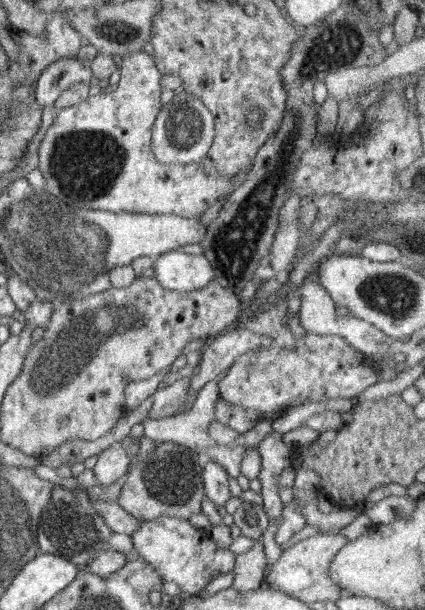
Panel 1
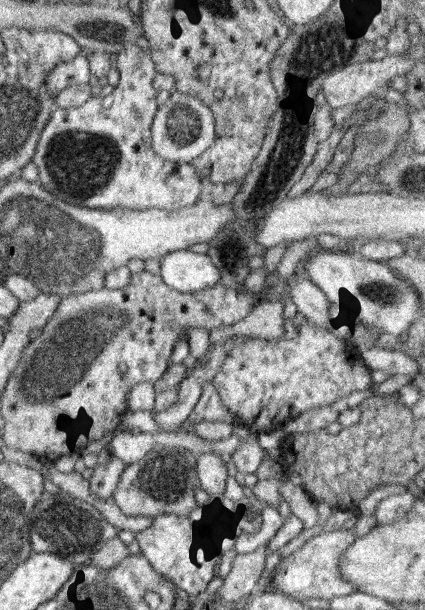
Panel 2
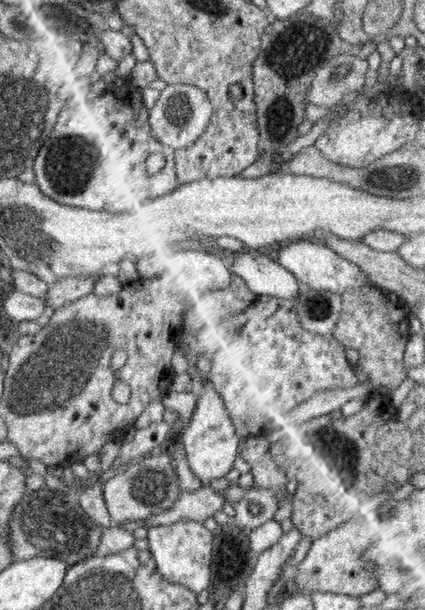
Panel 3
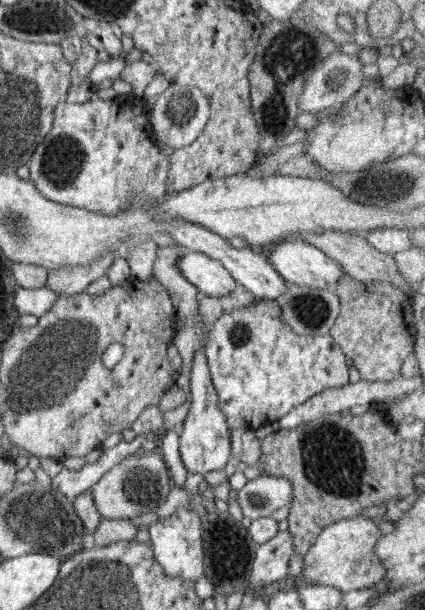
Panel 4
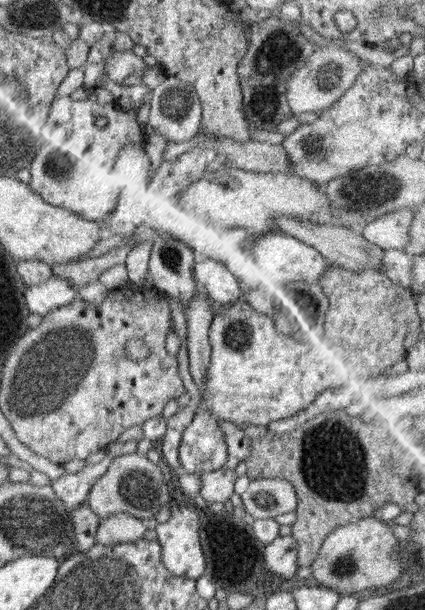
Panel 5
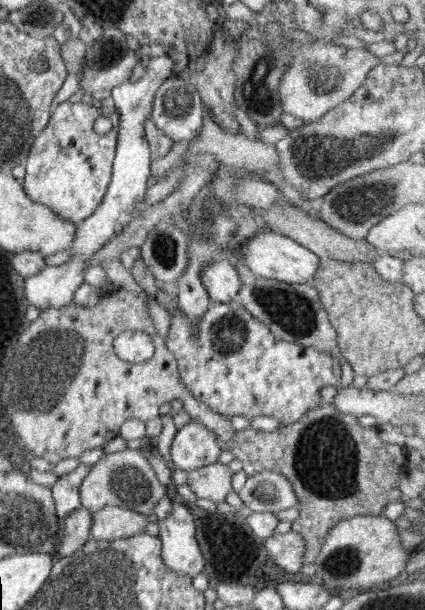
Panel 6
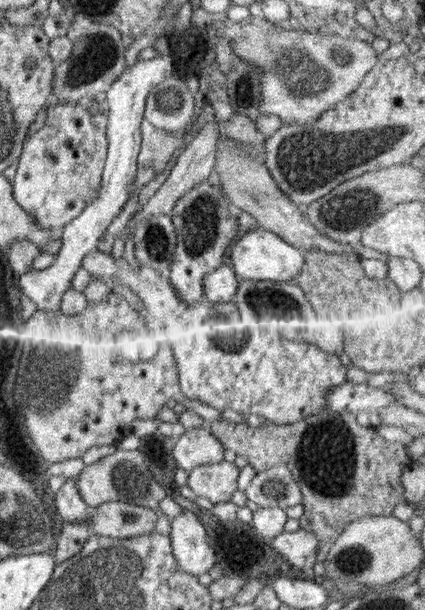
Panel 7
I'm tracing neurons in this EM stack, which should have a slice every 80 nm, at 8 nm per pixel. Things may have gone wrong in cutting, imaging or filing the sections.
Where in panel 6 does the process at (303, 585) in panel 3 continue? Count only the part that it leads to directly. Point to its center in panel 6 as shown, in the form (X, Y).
(366, 550)

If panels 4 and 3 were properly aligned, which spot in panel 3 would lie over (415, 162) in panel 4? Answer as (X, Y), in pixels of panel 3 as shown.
(413, 158)

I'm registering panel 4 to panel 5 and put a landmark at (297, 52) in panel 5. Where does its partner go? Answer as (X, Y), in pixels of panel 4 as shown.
(300, 55)

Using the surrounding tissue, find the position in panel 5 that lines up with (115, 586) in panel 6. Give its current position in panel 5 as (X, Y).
(118, 589)

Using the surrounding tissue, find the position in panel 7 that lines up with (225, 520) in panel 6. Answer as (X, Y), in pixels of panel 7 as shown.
(231, 519)

